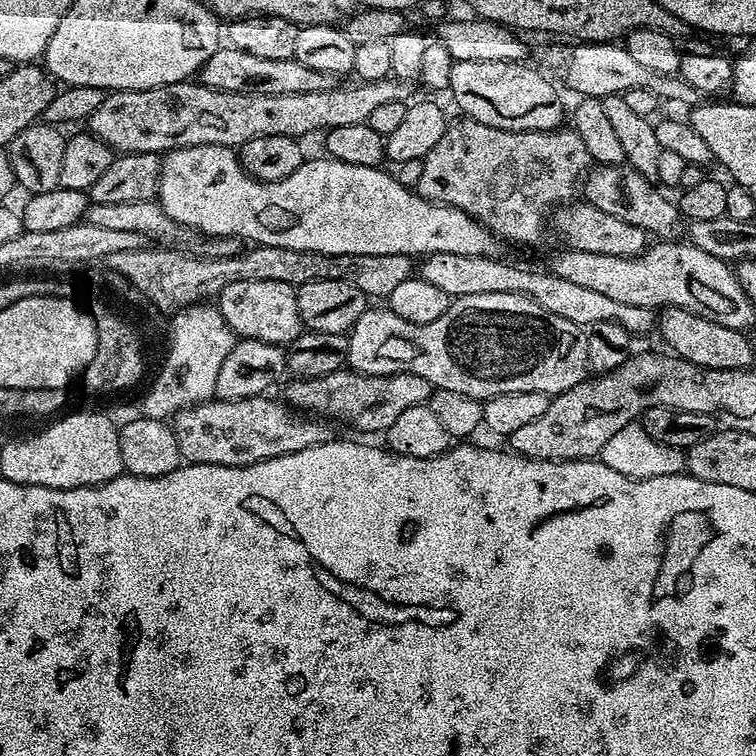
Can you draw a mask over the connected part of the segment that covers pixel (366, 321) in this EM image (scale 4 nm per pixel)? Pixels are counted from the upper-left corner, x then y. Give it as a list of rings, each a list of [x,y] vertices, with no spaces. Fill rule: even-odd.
[[[518,294],[457,296],[449,303],[442,318],[434,318],[434,322],[425,324],[406,322],[387,306],[372,306],[358,322],[354,322],[347,337],[346,364],[353,372],[371,376],[393,376],[396,372],[418,374],[418,378],[426,378],[433,389],[454,390],[454,394],[466,394],[481,402],[511,392],[537,392],[551,398],[578,386],[589,371],[581,329]]]

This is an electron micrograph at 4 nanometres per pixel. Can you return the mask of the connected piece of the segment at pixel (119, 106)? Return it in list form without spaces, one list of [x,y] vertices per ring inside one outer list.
[[[389,78],[378,82],[356,82],[353,85],[353,88],[334,86],[326,92],[315,92],[314,94],[282,94],[281,96],[223,92],[208,88],[199,82],[163,84],[150,90],[134,90],[133,92],[109,91],[105,95],[102,106],[98,106],[98,110],[94,110],[94,114],[86,122],[86,128],[91,135],[108,145],[116,154],[129,152],[167,154],[173,152],[175,148],[206,146],[207,144],[235,149],[239,145],[250,142],[250,138],[270,138],[271,136],[305,138],[304,136],[318,131],[319,128],[329,130],[338,126],[346,126],[348,123],[367,122],[377,106],[395,100],[408,102],[413,99],[414,84],[410,80]]]

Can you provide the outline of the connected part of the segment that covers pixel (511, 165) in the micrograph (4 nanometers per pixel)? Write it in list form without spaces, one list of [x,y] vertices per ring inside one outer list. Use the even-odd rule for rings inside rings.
[[[467,118],[459,119],[449,123],[442,138],[434,142],[434,150],[424,155],[422,178],[418,178],[415,191],[420,193],[423,200],[462,210],[501,241],[509,240],[512,244],[538,243],[540,211],[573,199],[572,187],[575,184],[577,187],[590,164],[586,146],[582,146],[578,134],[574,134],[568,126],[561,126],[555,132],[511,132],[498,130],[494,126],[482,126]]]

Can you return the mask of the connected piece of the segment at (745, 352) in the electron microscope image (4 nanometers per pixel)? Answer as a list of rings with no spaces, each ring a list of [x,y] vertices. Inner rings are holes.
[[[662,308],[658,312],[658,332],[664,339],[669,353],[690,362],[699,368],[710,370],[738,370],[750,368],[755,363],[752,348],[743,331],[739,328],[727,328],[712,320],[703,320],[698,314],[681,308]]]

